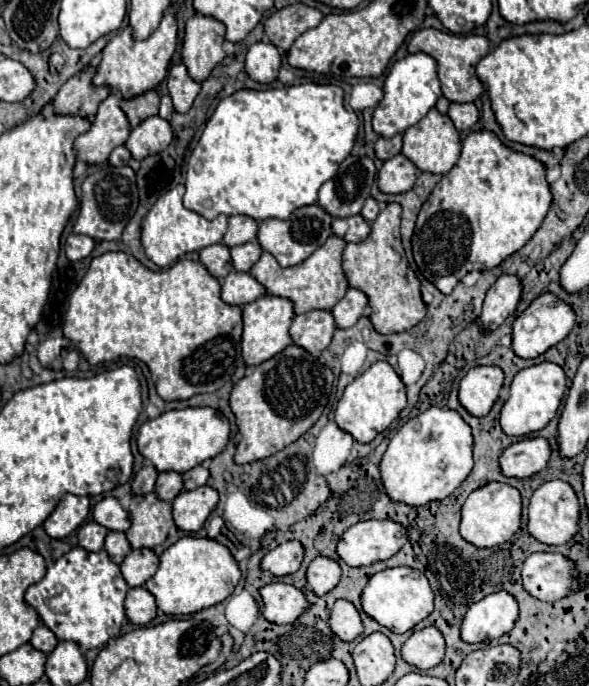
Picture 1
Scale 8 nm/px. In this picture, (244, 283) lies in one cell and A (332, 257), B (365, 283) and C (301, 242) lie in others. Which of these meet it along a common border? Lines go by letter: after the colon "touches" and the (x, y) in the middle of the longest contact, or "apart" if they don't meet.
A: touches (258, 281)
B: apart
C: apart

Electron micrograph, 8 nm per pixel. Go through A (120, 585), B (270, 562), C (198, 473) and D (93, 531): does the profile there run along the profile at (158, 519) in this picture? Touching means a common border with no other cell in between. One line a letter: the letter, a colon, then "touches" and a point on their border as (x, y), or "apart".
A: apart
B: apart
C: apart
D: apart

